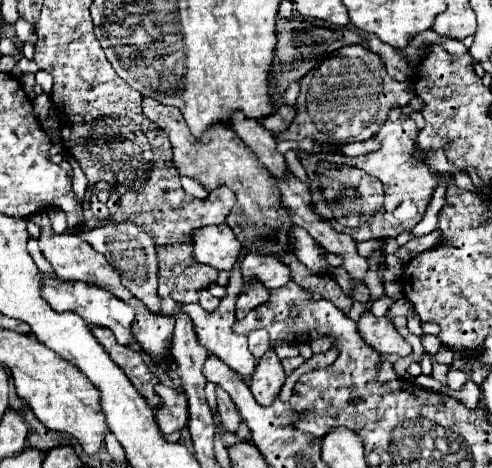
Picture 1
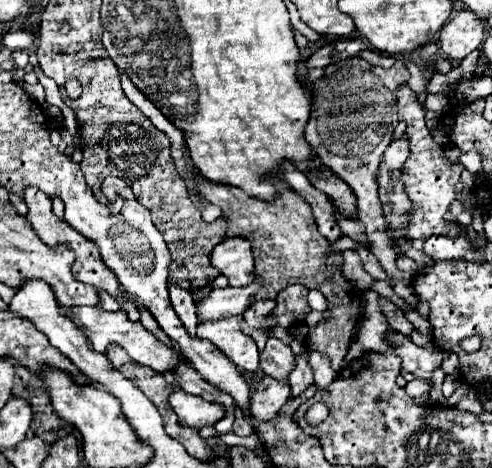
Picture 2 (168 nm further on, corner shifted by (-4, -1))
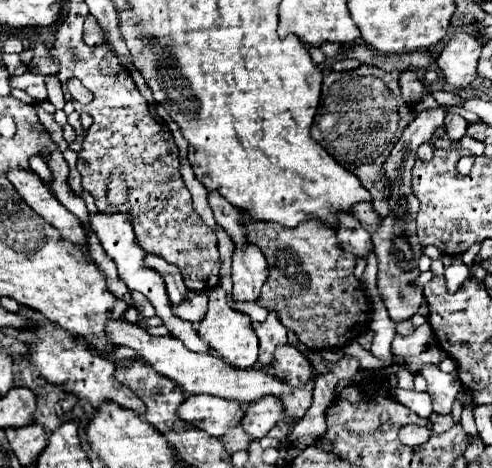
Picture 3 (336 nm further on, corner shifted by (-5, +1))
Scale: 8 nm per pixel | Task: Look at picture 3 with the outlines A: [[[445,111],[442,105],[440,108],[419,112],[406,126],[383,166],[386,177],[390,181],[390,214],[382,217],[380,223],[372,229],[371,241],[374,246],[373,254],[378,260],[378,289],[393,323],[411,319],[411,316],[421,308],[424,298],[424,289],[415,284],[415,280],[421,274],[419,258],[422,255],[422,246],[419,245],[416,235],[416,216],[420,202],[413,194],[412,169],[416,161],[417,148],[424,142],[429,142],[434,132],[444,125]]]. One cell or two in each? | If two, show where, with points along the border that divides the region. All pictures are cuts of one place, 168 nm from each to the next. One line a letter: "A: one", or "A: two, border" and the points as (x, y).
A: one

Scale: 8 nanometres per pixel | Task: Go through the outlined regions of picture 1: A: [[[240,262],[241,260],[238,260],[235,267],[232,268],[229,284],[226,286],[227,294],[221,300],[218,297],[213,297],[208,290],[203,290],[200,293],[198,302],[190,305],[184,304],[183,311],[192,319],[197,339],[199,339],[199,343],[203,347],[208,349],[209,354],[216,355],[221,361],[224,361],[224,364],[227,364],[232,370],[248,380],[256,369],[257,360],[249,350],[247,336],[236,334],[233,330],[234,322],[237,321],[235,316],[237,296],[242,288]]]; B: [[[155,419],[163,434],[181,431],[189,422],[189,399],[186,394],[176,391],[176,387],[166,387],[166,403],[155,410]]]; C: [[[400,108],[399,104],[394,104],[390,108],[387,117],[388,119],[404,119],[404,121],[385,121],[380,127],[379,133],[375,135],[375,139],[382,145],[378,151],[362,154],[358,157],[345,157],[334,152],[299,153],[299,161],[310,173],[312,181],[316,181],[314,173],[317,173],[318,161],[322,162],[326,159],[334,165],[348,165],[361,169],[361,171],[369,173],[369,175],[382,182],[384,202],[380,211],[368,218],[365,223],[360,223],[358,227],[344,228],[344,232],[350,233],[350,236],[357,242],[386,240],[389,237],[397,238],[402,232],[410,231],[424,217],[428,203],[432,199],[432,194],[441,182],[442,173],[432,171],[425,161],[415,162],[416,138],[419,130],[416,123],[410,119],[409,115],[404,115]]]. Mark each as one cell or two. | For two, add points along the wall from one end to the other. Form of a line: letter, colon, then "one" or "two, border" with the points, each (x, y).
A: two, border (219, 300), (211, 311), (206, 310), (196, 302)
B: one
C: one

